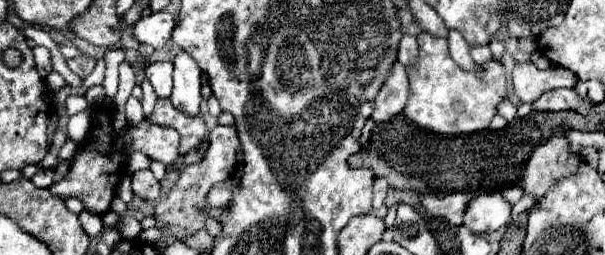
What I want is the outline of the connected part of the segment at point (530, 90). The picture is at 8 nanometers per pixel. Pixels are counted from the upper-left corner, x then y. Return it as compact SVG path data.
M533 62L517 64L511 74L513 82L513 92L521 102L533 104L543 92L553 90L553 88L573 88L577 84L577 78L561 68L561 66L551 66L547 70L535 68Z

